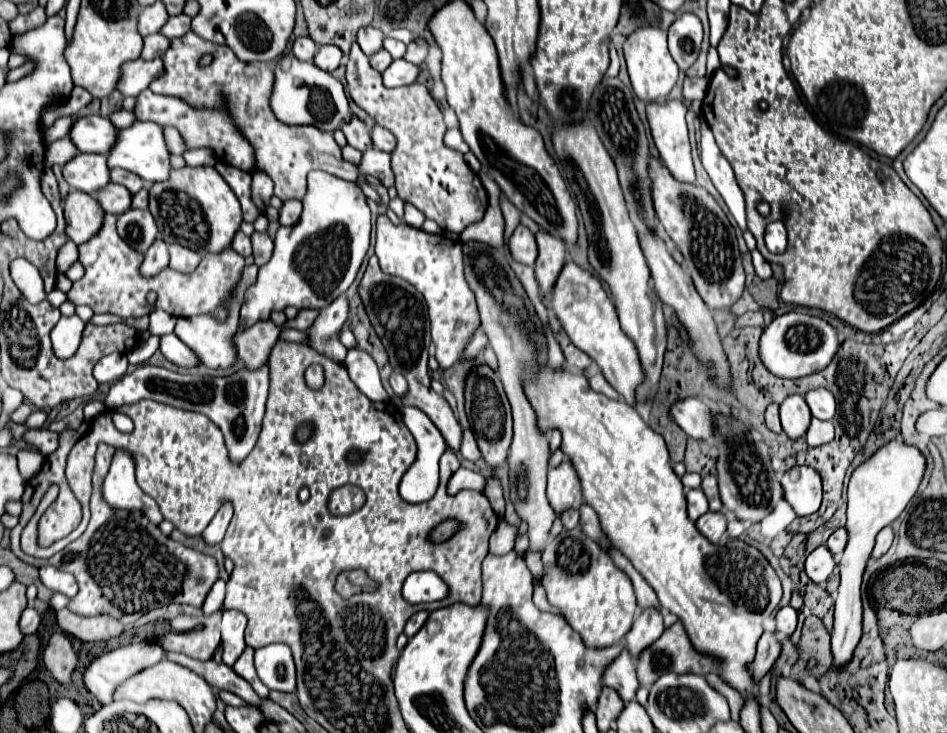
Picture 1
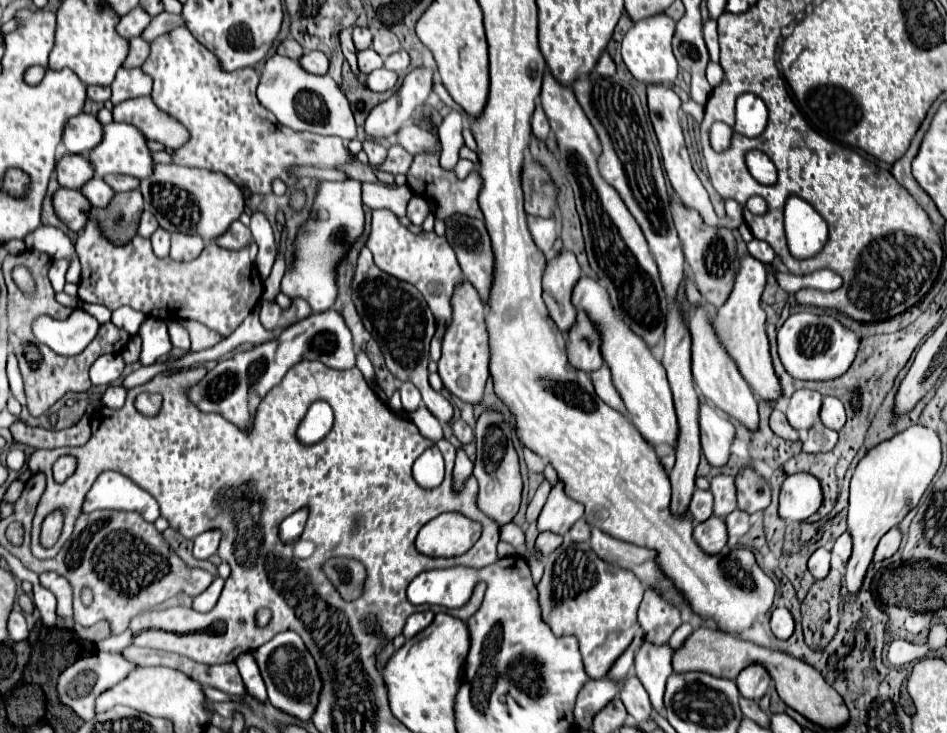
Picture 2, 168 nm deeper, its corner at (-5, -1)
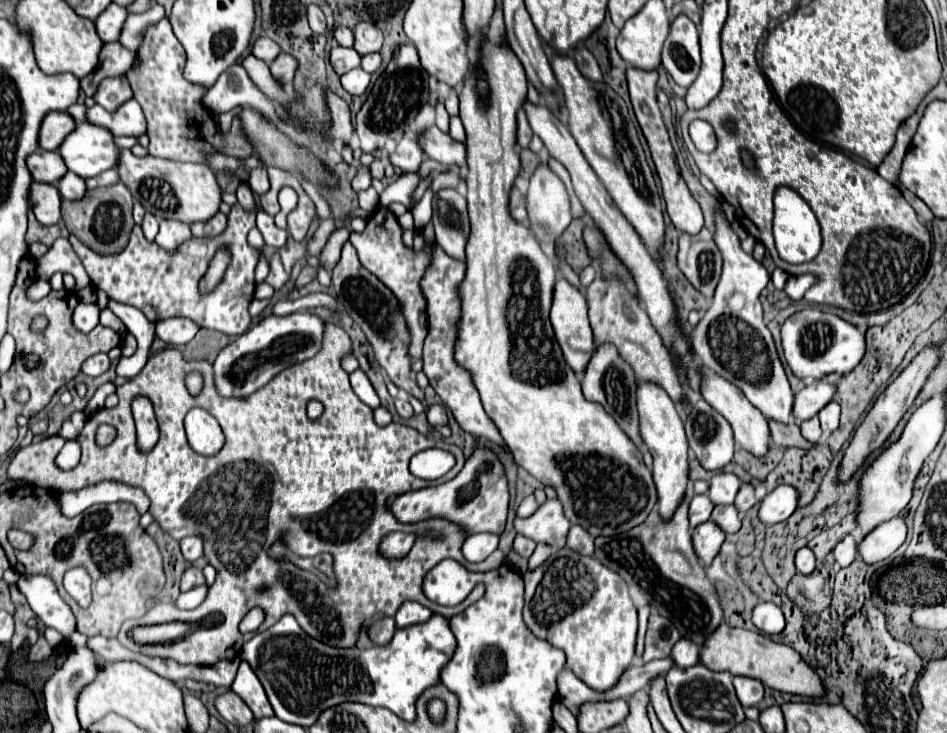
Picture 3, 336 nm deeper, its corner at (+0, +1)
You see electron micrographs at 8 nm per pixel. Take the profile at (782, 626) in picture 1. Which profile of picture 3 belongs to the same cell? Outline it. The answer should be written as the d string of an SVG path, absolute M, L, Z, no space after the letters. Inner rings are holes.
M760 602L752 610L752 622L764 634L780 634L784 630L784 614L772 602Z

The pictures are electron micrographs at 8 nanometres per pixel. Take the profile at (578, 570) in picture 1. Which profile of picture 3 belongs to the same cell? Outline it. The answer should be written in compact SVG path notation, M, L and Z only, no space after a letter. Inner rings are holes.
M570 548L554 550L552 556L538 566L534 572L526 572L524 576L524 622L534 632L534 636L550 642L554 648L564 650L566 654L566 666L592 690L606 692L614 688L620 680L620 676L628 670L634 658L636 648L636 632L638 632L638 618L636 618L636 606L628 594L626 582L612 572L610 568L604 568L598 560L580 556L572 552Z

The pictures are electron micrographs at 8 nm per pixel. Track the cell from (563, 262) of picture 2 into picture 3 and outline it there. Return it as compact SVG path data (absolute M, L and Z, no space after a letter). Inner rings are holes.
M556 280L554 286L554 300L552 300L552 310L550 310L550 320L556 332L556 340L562 348L564 360L566 364L578 374L582 376L582 372L586 370L586 364L590 362L592 354L594 354L594 336L592 336L592 328L588 322L588 306L586 306L586 298L566 280Z

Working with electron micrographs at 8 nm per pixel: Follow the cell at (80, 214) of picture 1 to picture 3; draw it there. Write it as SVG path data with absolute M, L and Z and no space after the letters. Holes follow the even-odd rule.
M30 184L30 204L36 220L44 226L52 226L60 220L62 198L54 184Z

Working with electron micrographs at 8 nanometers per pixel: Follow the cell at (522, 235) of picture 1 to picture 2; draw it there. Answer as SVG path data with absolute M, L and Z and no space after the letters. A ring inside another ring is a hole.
M527 216L527 226L529 232L533 236L533 242L537 244L537 248L549 256L549 252L553 252L553 242L557 238L557 226L555 226L555 218L539 218L539 216Z

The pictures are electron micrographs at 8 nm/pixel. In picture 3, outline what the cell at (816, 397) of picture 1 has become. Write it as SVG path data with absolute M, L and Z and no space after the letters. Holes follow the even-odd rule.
M830 402L828 406L824 406L820 412L818 412L818 418L820 418L820 426L824 430L824 434L832 434L836 428L838 428L838 420L840 420L840 406L838 402Z

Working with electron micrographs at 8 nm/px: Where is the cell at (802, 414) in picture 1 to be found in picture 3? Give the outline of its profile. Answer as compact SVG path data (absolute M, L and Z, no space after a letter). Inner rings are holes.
M816 380L810 386L804 386L794 398L794 416L800 420L816 416L834 398L834 392L836 386L826 380Z

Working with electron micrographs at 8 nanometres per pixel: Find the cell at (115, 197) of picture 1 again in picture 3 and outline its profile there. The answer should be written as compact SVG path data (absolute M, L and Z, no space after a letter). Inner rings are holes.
M66 172L66 176L56 182L56 188L62 200L80 200L86 194L84 180L80 176L74 176L74 172Z

